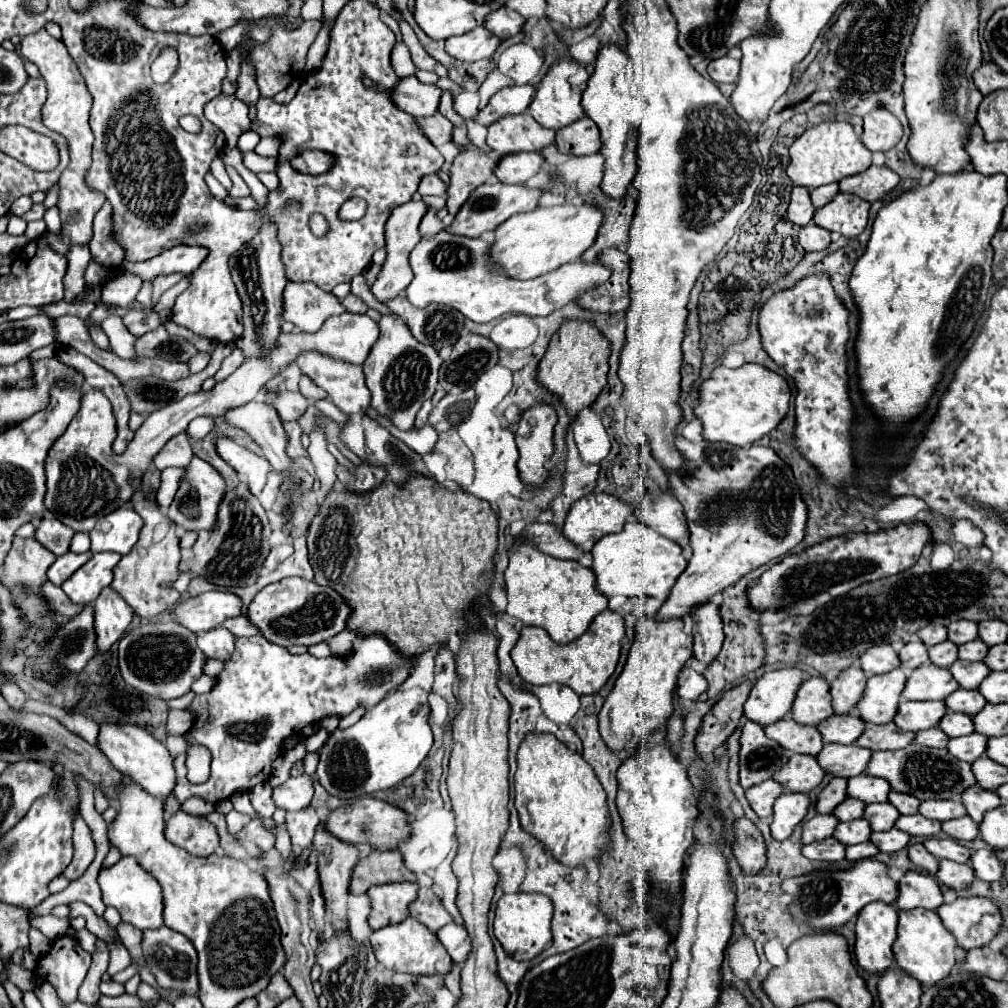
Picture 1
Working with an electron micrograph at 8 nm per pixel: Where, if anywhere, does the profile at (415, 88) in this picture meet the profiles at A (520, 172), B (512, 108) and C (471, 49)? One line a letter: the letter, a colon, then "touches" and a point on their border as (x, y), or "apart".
A: apart
B: apart
C: apart

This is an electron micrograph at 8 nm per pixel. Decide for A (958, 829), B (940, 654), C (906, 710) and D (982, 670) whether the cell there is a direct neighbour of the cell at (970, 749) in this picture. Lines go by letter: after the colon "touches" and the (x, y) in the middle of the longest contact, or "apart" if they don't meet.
A: apart
B: apart
C: apart
D: apart

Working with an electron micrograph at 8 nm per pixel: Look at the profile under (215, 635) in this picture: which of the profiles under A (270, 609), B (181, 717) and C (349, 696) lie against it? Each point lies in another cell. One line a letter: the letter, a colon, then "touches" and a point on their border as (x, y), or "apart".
A: apart
B: apart
C: touches (233, 650)

